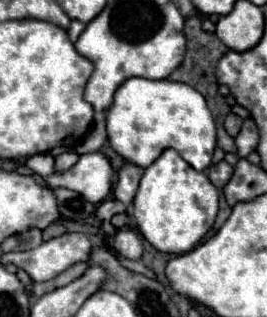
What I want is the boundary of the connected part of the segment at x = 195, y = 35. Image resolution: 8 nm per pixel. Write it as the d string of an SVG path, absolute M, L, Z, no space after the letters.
M189 17L189 19L185 21L185 37L187 37L187 55L185 55L185 61L169 75L169 79L171 79L171 81L179 81L179 83L187 83L187 85L191 85L193 89L197 89L197 91L205 97L211 113L215 115L215 123L217 123L217 145L219 145L225 153L237 153L237 147L235 147L233 137L229 137L227 131L225 131L225 127L223 127L223 119L225 119L225 115L227 115L231 109L229 109L229 105L225 103L225 99L219 97L219 93L217 93L217 81L215 81L215 65L217 65L217 61L219 61L229 49L217 39L217 35L207 33L207 31L201 29L201 19L199 19L199 17Z

